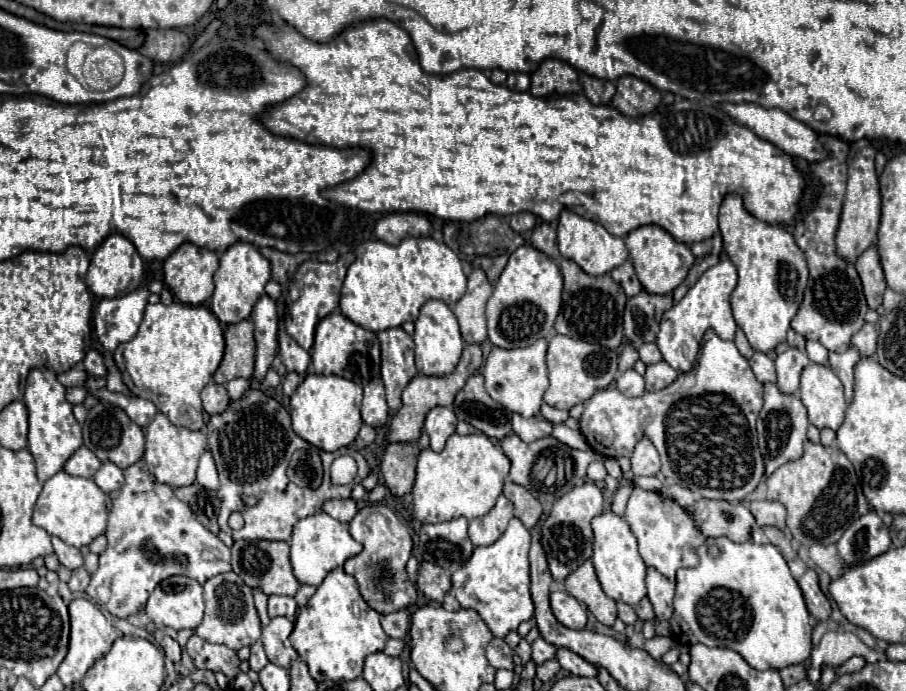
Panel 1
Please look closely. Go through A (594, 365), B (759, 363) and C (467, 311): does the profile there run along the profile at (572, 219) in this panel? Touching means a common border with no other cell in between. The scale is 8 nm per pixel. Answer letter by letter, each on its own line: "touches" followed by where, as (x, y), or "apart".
A: apart
B: apart
C: apart

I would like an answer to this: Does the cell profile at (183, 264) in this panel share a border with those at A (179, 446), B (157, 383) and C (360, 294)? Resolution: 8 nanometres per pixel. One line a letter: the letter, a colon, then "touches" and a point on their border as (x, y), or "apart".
A: apart
B: touches (190, 304)
C: apart

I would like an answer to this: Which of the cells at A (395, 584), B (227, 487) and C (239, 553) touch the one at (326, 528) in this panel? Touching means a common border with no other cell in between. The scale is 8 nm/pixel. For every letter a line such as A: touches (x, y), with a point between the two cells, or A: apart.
A: touches (355, 540)
B: touches (297, 522)
C: touches (292, 566)

